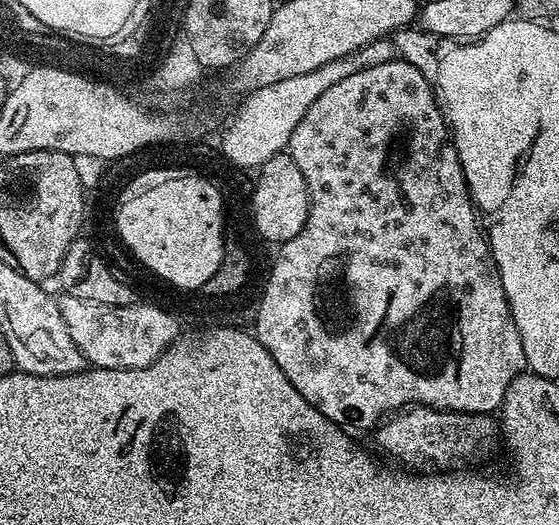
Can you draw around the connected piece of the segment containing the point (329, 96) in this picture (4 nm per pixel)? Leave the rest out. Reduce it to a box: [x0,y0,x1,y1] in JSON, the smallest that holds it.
[252,58,526,430]

